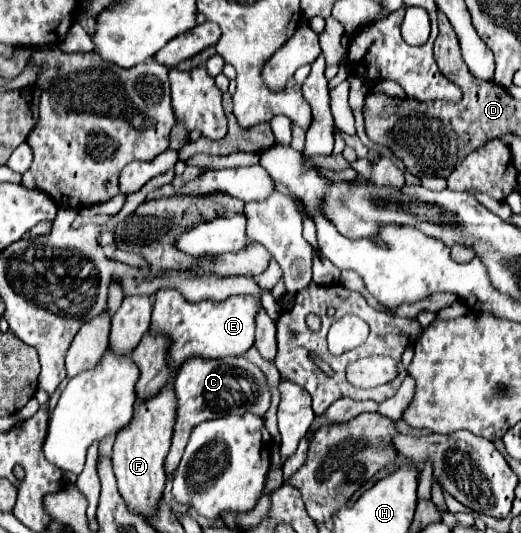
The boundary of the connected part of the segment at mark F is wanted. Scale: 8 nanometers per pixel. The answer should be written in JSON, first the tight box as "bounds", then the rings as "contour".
{"bounds":[112,384,176,516],"contour":[[[166,384],[152,398],[134,404],[134,418],[116,436],[112,462],[118,480],[118,490],[126,500],[128,508],[140,512],[142,516],[152,516],[158,508],[158,500],[162,496],[164,482],[166,482],[164,458],[170,448],[174,422],[176,422],[176,394],[174,394],[174,386]]]}

